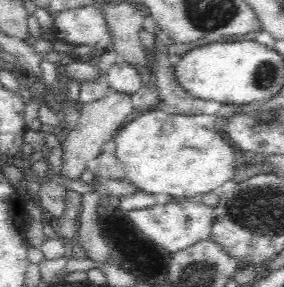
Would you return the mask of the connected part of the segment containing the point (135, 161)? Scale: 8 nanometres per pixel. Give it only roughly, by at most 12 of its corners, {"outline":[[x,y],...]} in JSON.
{"outline":[[143,114],[112,138],[154,196],[198,199],[235,174],[216,115]]}

